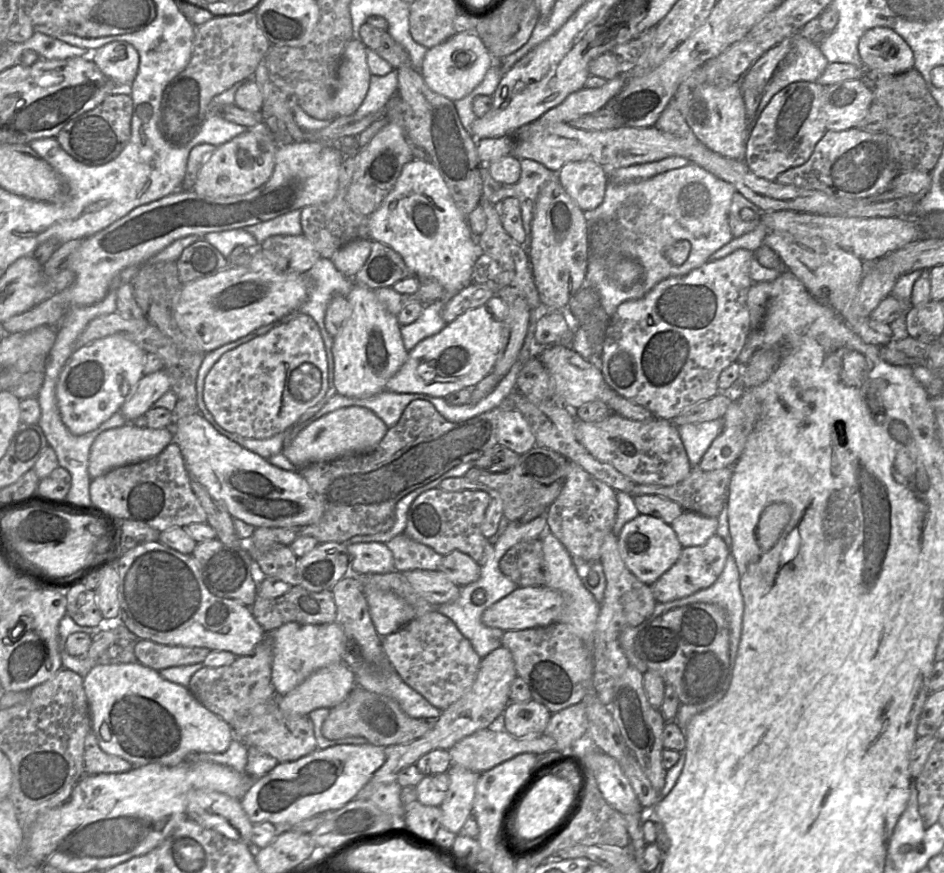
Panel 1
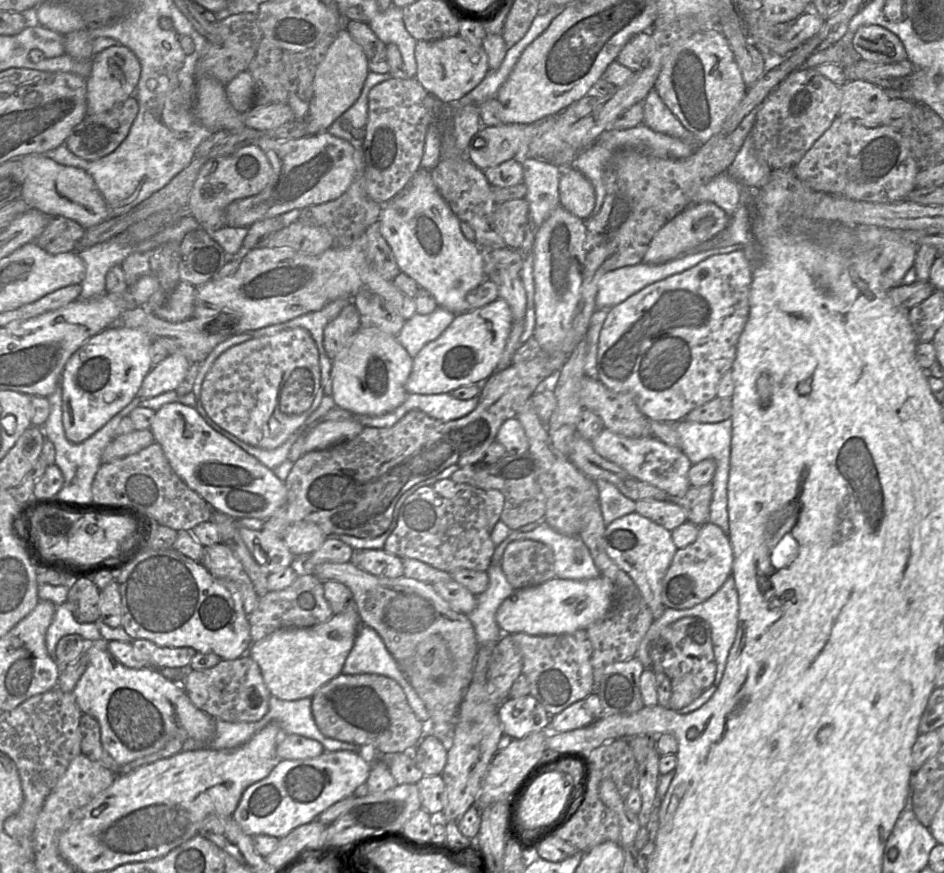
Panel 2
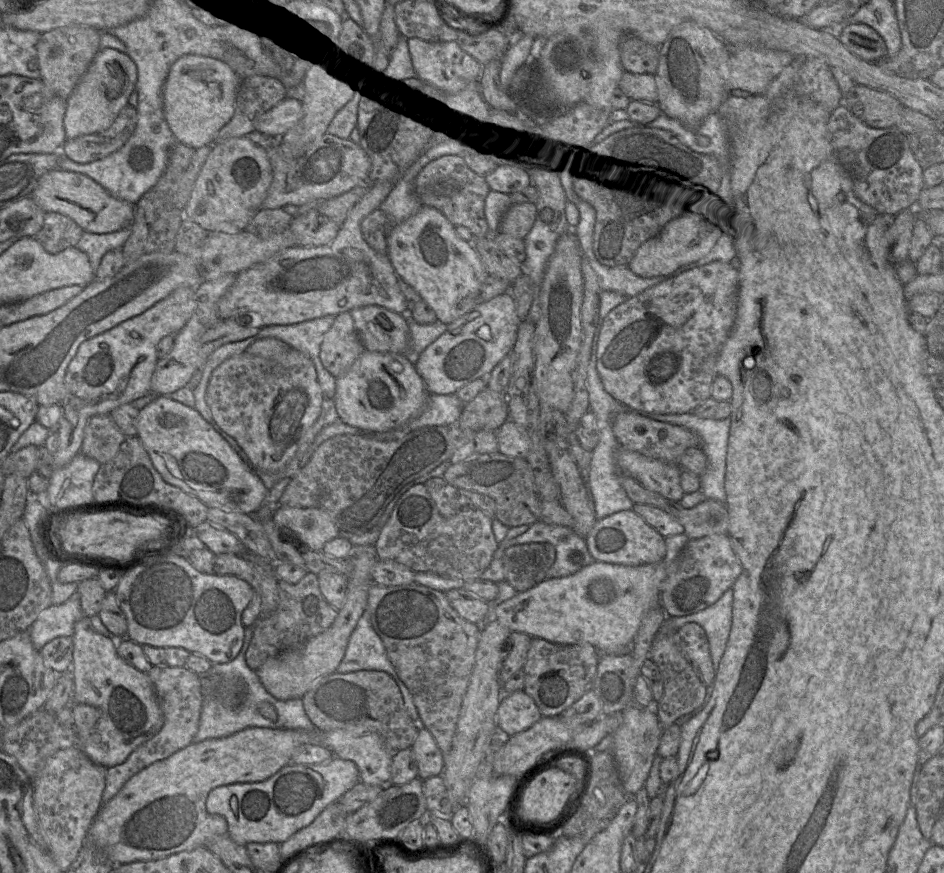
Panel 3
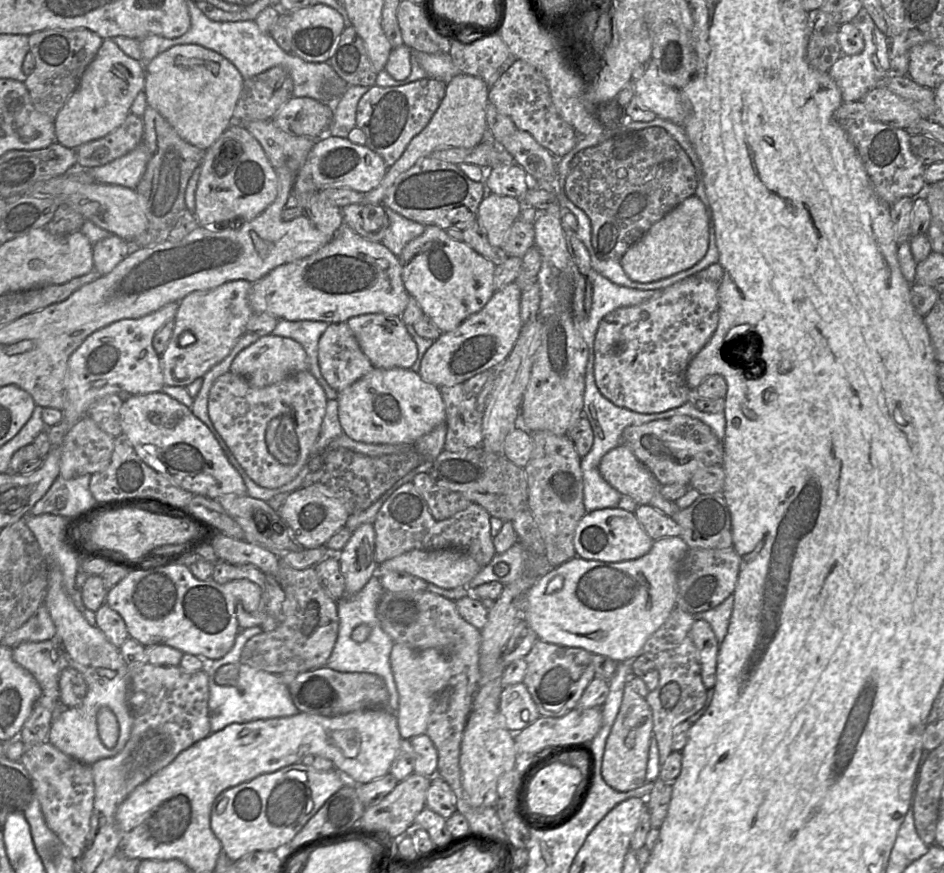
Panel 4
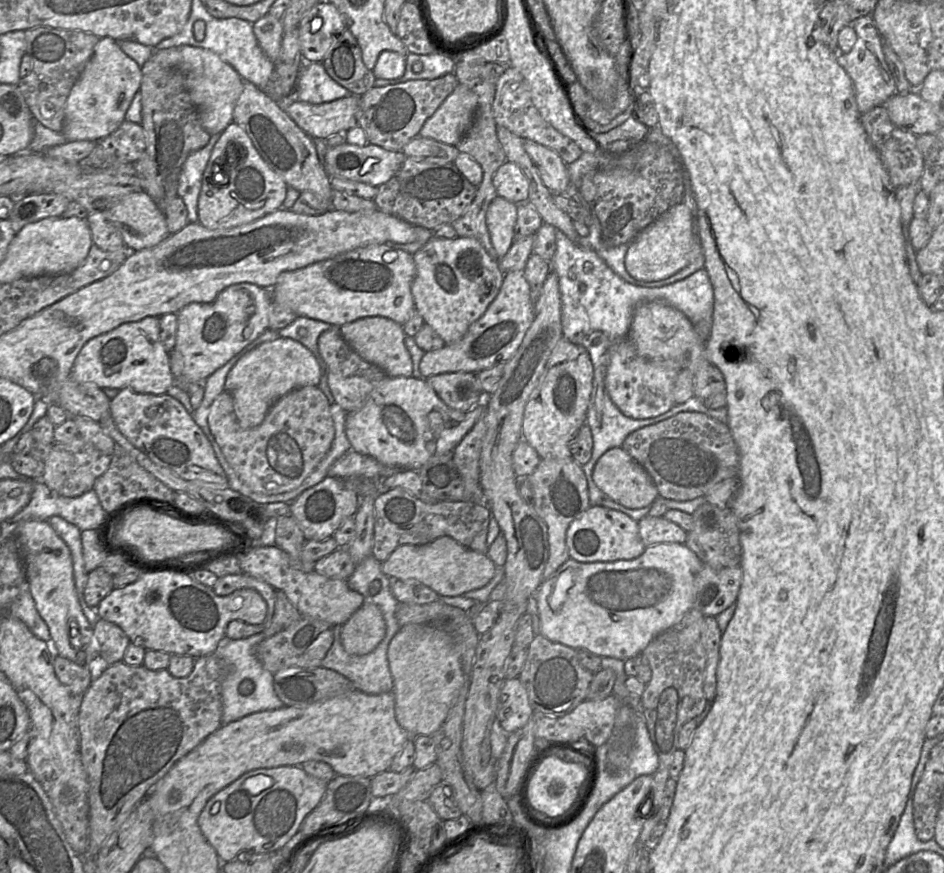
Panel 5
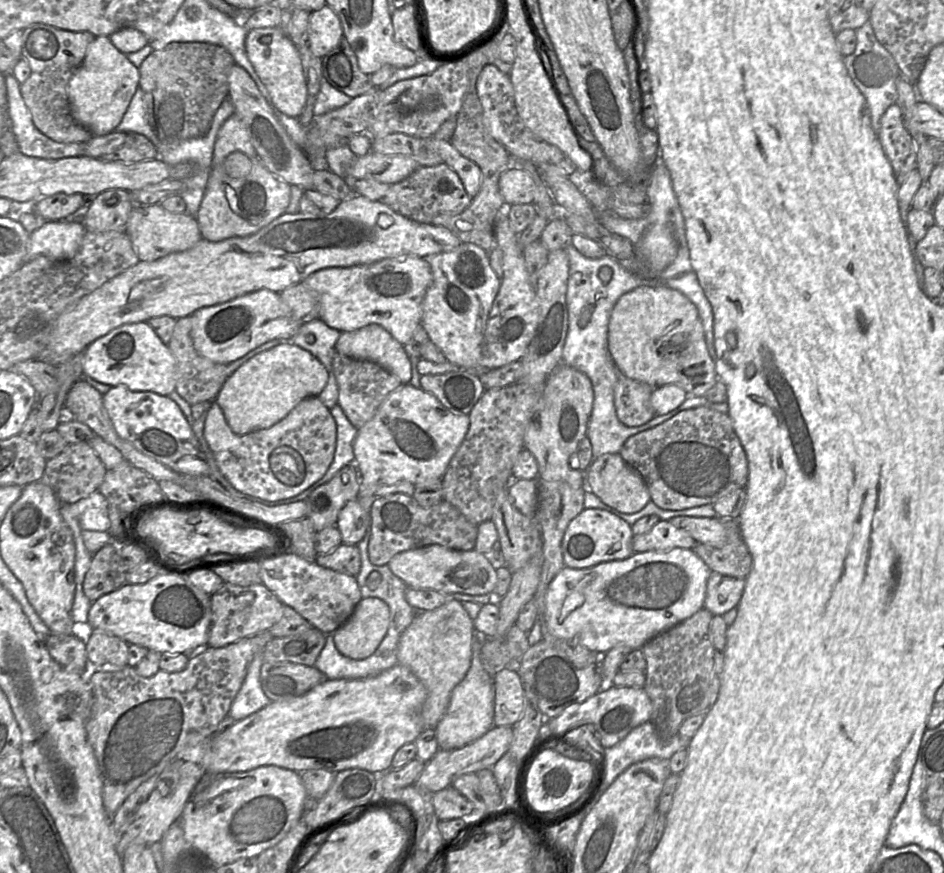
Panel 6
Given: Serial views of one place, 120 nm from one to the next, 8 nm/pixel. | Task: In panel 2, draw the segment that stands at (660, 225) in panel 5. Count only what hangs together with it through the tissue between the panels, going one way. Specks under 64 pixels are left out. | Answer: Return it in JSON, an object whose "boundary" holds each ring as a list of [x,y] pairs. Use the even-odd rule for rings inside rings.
{"boundary":[[[700,202],[691,204],[684,211],[668,221],[655,234],[650,242],[642,262],[646,264],[660,265],[672,261],[681,255],[689,254],[689,251],[697,248],[720,233],[730,222],[725,211],[712,202]]]}

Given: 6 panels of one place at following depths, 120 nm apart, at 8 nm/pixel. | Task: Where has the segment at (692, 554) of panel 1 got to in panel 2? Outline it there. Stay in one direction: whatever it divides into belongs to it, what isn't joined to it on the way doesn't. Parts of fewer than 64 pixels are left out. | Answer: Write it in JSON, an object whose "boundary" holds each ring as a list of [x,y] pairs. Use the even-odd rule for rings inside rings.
{"boundary":[[[710,522],[699,526],[694,542],[675,552],[663,578],[662,601],[666,608],[688,609],[716,593],[732,575],[733,550],[728,535]]]}

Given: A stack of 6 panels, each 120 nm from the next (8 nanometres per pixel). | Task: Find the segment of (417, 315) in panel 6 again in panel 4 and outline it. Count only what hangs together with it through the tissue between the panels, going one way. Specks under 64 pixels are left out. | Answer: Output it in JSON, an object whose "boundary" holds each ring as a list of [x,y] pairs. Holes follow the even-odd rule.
{"boundary":[[[343,223],[334,237],[314,254],[280,265],[252,283],[249,304],[254,314],[267,313],[278,320],[311,320],[333,324],[371,313],[401,317],[409,298],[402,281],[402,268],[398,257],[383,243],[367,240]]]}

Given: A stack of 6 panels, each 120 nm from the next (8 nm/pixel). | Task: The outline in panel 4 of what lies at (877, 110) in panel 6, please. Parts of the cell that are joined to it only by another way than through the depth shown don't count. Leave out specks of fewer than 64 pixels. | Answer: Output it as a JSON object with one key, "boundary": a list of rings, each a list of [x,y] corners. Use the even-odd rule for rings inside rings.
{"boundary":[[[864,8],[858,12],[851,23],[863,37],[863,50],[859,54],[851,56],[842,55],[828,72],[839,87],[843,102],[861,101],[869,90],[881,85],[885,78],[891,74],[889,43],[886,35],[877,28]]]}

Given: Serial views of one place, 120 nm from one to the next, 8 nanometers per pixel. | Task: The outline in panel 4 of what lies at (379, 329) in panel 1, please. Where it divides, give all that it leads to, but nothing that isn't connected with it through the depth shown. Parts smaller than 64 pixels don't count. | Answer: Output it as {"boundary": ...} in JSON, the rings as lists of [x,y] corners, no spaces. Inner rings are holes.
{"boundary":[[[374,368],[339,392],[338,418],[343,433],[352,440],[368,444],[413,444],[438,425],[445,423],[446,411],[440,389],[425,382],[412,369]]]}

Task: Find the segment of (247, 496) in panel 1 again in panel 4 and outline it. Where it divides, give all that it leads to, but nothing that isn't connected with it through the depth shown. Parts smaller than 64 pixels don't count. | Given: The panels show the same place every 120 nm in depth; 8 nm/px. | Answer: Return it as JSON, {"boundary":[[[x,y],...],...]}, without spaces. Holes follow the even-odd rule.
{"boundary":[[[163,391],[132,395],[124,401],[121,407],[121,426],[122,434],[130,440],[139,457],[175,486],[211,499],[229,493],[248,495],[241,475],[231,465],[208,426],[193,414],[191,408]]]}

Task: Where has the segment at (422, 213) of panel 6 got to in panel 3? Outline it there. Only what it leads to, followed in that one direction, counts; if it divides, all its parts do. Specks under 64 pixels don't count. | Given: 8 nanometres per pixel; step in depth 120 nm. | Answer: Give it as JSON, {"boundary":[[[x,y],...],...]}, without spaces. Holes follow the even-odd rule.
{"boundary":[[[460,154],[444,155],[428,163],[413,182],[413,193],[422,206],[440,211],[454,226],[468,228],[475,237],[492,236],[485,217],[490,188],[485,177],[472,171]]]}

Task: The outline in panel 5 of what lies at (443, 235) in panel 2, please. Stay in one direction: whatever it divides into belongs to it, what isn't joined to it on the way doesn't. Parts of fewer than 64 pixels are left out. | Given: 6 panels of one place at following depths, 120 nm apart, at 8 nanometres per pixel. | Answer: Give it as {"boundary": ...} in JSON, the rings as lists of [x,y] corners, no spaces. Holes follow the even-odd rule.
{"boundary":[[[433,237],[413,255],[416,275],[411,285],[415,309],[424,323],[442,338],[445,344],[460,340],[472,323],[486,312],[496,298],[503,283],[499,262],[494,261],[475,238],[445,239]]]}

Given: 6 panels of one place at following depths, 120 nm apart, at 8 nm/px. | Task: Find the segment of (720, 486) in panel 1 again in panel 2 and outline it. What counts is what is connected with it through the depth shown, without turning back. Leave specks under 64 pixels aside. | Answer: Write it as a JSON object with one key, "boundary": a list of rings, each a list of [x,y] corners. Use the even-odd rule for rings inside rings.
{"boundary":[[[711,483],[703,486],[690,485],[684,496],[669,501],[677,503],[684,509],[688,521],[702,526],[709,522],[712,494]]]}

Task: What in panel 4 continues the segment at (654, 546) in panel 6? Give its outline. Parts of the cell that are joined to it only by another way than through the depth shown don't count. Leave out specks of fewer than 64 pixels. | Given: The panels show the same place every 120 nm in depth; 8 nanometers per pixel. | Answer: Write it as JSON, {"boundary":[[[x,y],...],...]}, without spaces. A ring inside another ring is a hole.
{"boundary":[[[639,504],[634,514],[654,541],[664,537],[681,535],[681,528],[678,523],[650,504]]]}

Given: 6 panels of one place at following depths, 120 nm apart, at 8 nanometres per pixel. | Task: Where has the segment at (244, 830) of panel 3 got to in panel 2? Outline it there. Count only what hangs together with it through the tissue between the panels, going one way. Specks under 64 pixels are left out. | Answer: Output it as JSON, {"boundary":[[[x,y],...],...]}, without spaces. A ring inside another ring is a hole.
{"boundary":[[[346,750],[324,751],[321,755],[308,759],[278,760],[267,777],[245,789],[232,818],[249,836],[262,834],[283,838],[295,828],[317,819],[336,802],[353,795],[359,786],[365,784],[370,770],[371,764],[361,755]]]}

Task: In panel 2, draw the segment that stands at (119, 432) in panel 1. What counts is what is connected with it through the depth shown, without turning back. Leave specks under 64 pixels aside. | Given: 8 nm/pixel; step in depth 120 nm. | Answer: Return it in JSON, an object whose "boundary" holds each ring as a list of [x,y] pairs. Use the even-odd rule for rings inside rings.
{"boundary":[[[135,429],[127,434],[116,435],[103,451],[102,464],[135,454],[154,442],[155,440],[150,429]]]}

